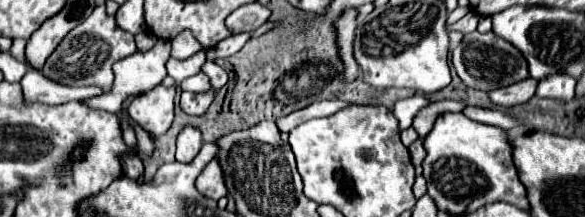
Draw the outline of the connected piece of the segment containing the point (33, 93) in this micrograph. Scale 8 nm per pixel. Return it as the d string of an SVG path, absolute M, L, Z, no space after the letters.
M29 69L27 75L21 81L21 87L25 91L25 101L41 101L47 105L61 105L69 101L85 101L89 97L101 95L103 89L99 87L67 87L59 85L51 79L47 79L43 73Z

